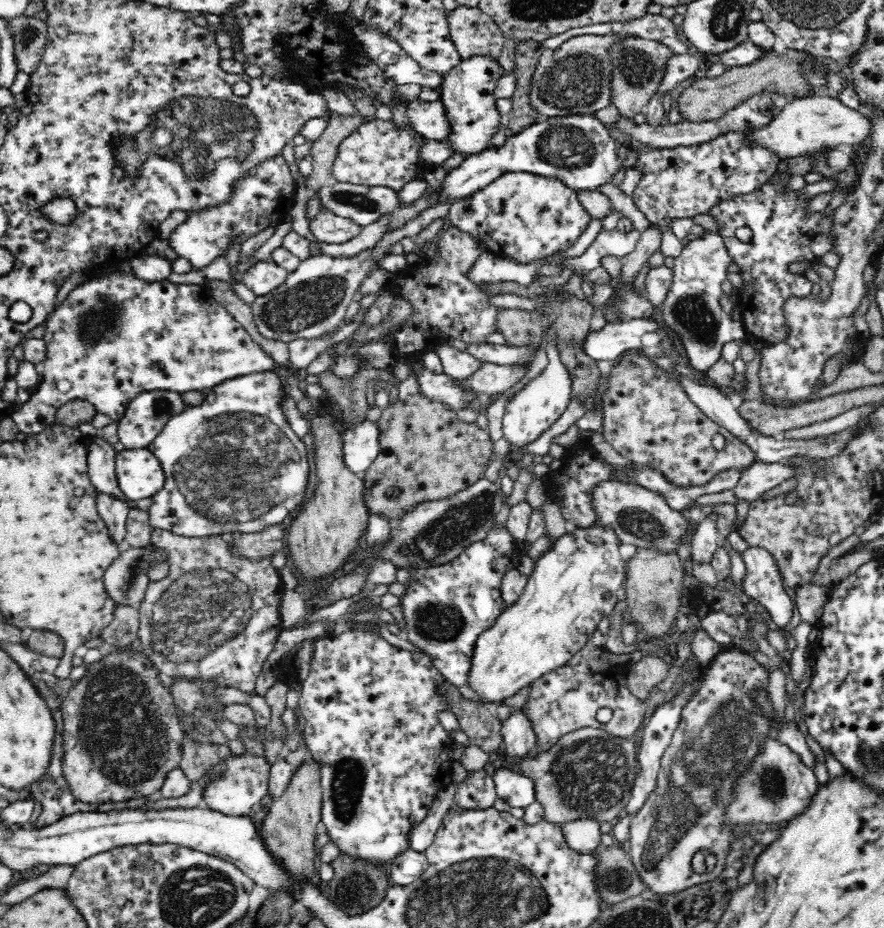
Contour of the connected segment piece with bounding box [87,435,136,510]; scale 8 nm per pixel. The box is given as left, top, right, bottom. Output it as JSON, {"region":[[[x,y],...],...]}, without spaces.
{"region":[[[100,435],[89,439],[87,465],[89,479],[99,493],[112,496],[124,503],[128,503],[128,510],[136,507],[136,503],[121,492],[117,484],[115,473],[116,452],[112,445],[102,439]]]}

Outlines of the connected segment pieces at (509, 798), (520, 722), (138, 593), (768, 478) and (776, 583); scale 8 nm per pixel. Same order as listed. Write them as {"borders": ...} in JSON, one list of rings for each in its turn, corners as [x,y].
{"borders":[[[[498,768],[491,776],[495,784],[498,798],[501,798],[511,807],[526,808],[535,801],[534,781],[508,768]]],[[[522,710],[513,711],[501,724],[501,735],[504,750],[508,756],[530,756],[536,748],[536,733],[533,732],[532,721],[525,716]]],[[[152,544],[144,548],[126,547],[106,570],[104,585],[117,606],[127,605],[140,609],[149,584],[145,571],[153,560],[167,562],[163,552]]],[[[755,460],[744,472],[741,472],[732,492],[736,503],[745,501],[750,504],[760,499],[764,492],[792,478],[792,469],[780,463],[763,463]]],[[[748,547],[742,559],[748,573],[744,593],[765,608],[774,629],[784,629],[792,620],[795,602],[785,592],[774,558],[764,548]]]]}

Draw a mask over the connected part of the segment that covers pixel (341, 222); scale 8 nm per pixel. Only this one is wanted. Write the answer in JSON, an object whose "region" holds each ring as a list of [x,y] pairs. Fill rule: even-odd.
{"region":[[[322,206],[315,220],[309,221],[309,228],[315,238],[326,244],[342,244],[361,233],[360,225],[348,218],[334,215]]]}

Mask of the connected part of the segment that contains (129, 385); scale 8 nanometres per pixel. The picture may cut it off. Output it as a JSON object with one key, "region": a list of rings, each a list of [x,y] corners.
{"region":[[[128,266],[104,276],[90,276],[71,290],[63,301],[55,304],[44,320],[42,339],[47,348],[46,359],[42,362],[42,379],[26,402],[14,403],[10,416],[19,432],[25,435],[49,430],[55,422],[57,410],[73,400],[88,401],[97,413],[118,422],[130,401],[142,392],[203,391],[240,375],[276,368],[260,346],[252,342],[242,324],[211,298],[208,282],[194,286],[173,283],[170,279],[148,282],[138,278]]]}

